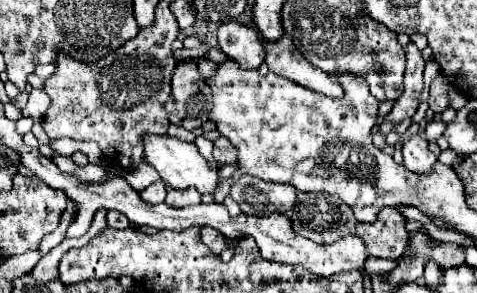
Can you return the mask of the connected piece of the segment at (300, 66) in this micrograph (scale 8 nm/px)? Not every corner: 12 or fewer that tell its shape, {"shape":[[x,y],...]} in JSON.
{"shape":[[290,35],[264,43],[272,73],[328,97],[342,97],[336,75],[310,65]]}

